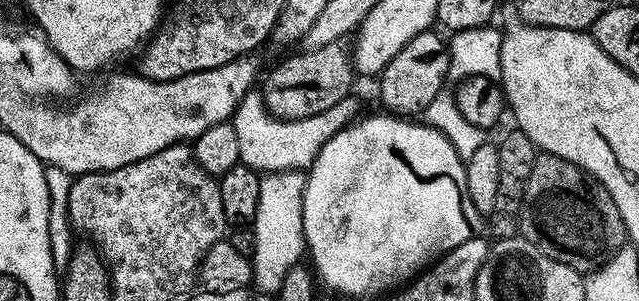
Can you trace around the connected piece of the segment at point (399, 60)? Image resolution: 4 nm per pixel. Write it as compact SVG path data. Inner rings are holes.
M430 30L416 35L379 74L379 96L386 111L405 116L418 115L442 91L443 82L450 73L449 49L444 38L442 40L435 33L436 31Z

